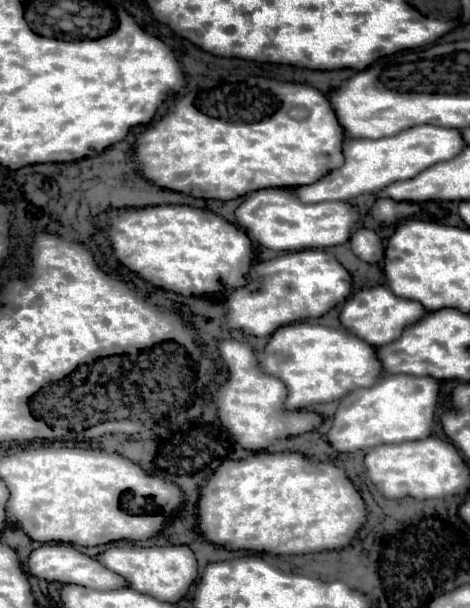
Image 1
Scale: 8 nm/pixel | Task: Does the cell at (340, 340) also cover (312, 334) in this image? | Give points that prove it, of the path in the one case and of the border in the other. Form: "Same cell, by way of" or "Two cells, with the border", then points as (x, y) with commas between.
Same cell, by way of (340, 338)

